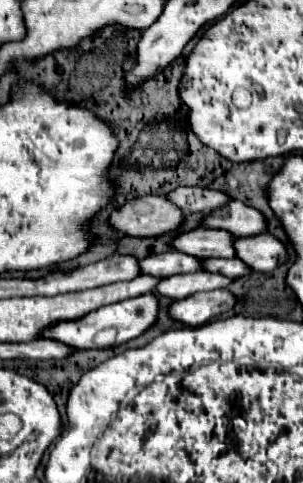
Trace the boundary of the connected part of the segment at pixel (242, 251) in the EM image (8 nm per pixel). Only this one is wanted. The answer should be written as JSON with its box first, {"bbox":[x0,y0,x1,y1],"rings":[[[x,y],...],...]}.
{"bbox":[235,232,287,272],"rings":[[[263,232],[259,236],[235,238],[235,256],[253,272],[271,272],[287,260],[287,250],[275,236]]]}

